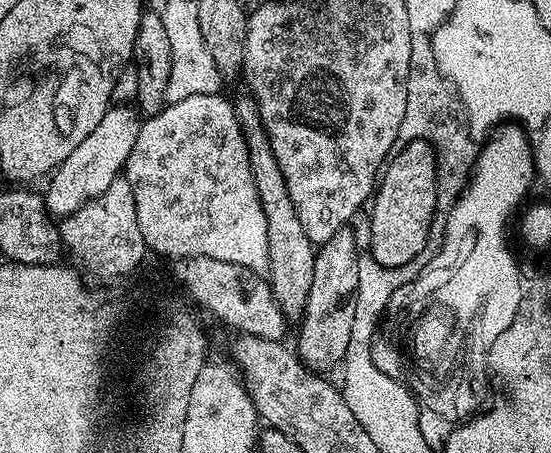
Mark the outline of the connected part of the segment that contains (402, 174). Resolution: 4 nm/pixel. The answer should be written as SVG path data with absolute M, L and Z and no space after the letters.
M417 139L411 143L403 143L396 154L385 164L376 190L369 204L370 211L370 255L379 267L395 269L409 268L414 258L426 247L430 239L430 226L434 223L434 210L440 207L440 188L438 186L439 168L436 167L436 151L428 141Z

